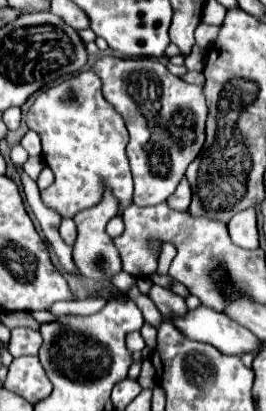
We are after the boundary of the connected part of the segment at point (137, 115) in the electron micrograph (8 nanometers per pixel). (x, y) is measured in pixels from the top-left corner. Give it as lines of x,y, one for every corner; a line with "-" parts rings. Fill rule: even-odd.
107,55
93,65
93,71
103,81
105,99
123,115
131,137
127,157
135,181
133,203
145,207
167,201
205,141
207,105
203,87
171,75
169,69
153,57
121,59
-
173,137
195,137
195,141
181,145

